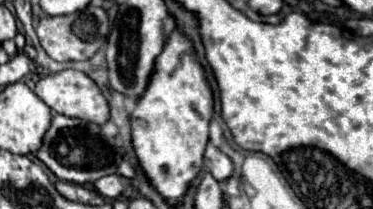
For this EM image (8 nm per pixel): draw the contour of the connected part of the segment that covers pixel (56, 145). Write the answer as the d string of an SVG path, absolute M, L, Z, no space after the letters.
M54 115L52 127L48 129L46 137L44 137L44 145L38 153L34 153L58 179L68 181L68 183L94 183L104 175L116 173L116 167L120 163L120 159L124 157L124 151L120 147L114 147L104 139L100 127L96 123L90 121L82 121L82 119L72 119L72 117L64 117L64 115Z

